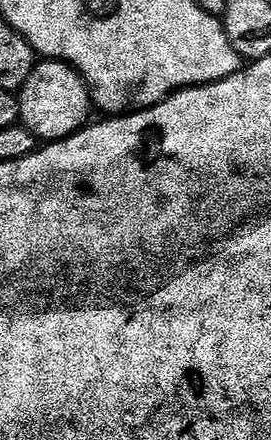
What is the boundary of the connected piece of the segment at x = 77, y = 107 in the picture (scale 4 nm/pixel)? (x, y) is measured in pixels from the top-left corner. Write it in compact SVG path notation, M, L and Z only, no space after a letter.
M41 60L32 68L30 79L18 90L20 102L20 120L23 125L44 143L61 141L74 135L89 124L88 112L93 112L92 97L88 93L88 84L73 65L64 61Z

